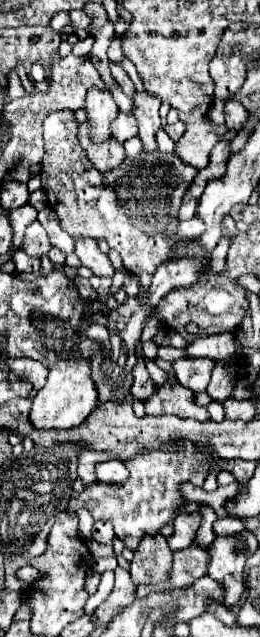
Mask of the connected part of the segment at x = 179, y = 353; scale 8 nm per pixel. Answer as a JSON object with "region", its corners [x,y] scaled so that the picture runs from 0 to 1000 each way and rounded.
{"region":[[[619,545],[608,548],[608,560],[619,564],[665,570],[681,564],[700,564],[712,560],[704,548],[677,548],[662,545]]]}

